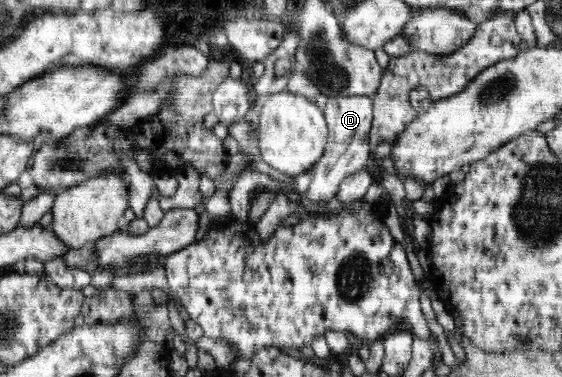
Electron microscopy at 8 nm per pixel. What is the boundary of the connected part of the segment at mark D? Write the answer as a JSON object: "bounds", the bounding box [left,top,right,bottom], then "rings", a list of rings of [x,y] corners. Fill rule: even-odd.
{"bounds":[291,96,373,202],"rings":[[[372,96],[328,97],[323,113],[329,130],[324,154],[310,170],[296,175],[292,180],[291,186],[300,194],[300,202],[332,200],[336,196],[342,180],[367,168],[372,158],[372,151],[369,147],[370,142],[373,141],[369,138],[373,119]]]}

